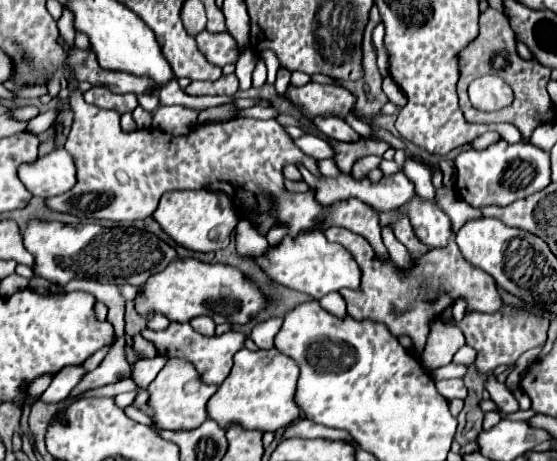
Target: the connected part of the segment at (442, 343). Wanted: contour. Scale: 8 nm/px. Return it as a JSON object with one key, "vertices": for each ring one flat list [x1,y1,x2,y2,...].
{"vertices":[[434,318,430,322,428,342,420,360,428,370,436,370,444,364,450,364,458,348,462,348,464,344,466,342,464,342,464,334,460,328,442,324,440,318]]}

